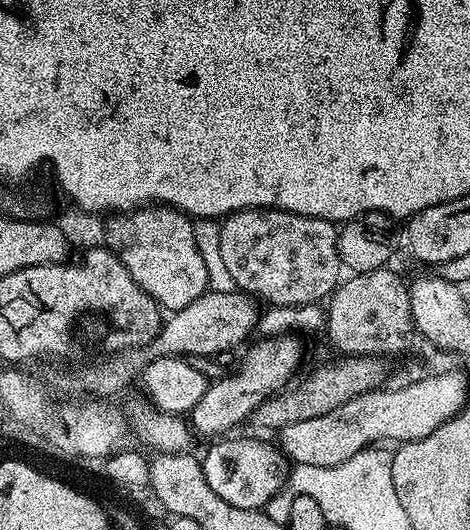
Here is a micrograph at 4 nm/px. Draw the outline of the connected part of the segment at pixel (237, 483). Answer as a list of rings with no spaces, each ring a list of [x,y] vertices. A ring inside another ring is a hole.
[[[221,438],[206,450],[201,460],[201,469],[207,480],[207,486],[223,498],[223,502],[231,502],[231,506],[239,506],[243,510],[264,509],[265,504],[277,491],[283,487],[287,479],[287,460],[280,451],[265,448],[261,440],[229,440],[233,438]]]

